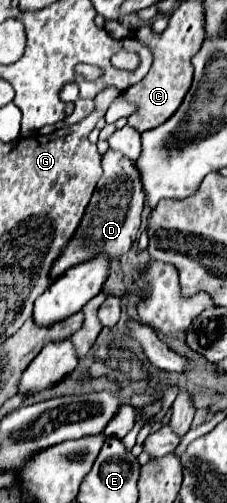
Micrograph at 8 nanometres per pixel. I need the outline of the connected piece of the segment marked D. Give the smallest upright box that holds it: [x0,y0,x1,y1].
[52,149,146,279]

